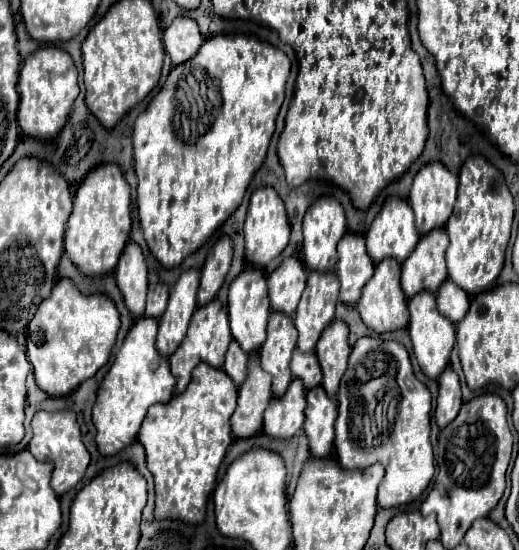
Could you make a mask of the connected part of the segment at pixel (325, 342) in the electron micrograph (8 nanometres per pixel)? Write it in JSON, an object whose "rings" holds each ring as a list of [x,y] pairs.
{"rings":[[[334,320],[332,324],[328,324],[316,344],[316,356],[324,374],[322,388],[330,398],[336,398],[338,384],[348,366],[348,354],[348,326],[340,320]]]}

